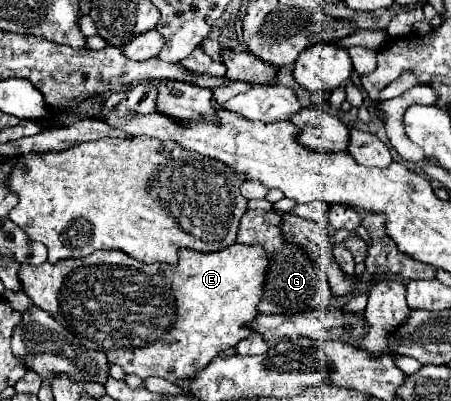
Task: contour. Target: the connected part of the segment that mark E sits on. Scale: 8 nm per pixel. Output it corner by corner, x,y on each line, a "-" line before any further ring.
233,244
231,248
211,254
181,250
177,266
145,264
119,250
99,250
87,258
69,258
57,264
25,264
19,268
19,280
23,292
37,308
49,312
87,348
105,352
111,364
117,364
127,374
137,374
139,378
157,376
173,382
195,376
195,372
203,370
223,350
233,348
237,342
253,334
247,324
257,316
267,266
267,252
263,252
261,246
245,244

